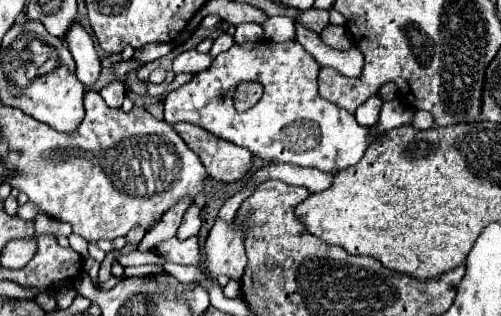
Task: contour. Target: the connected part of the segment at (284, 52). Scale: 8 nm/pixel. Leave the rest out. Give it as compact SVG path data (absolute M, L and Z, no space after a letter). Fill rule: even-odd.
M271 40L265 42L245 42L233 44L229 50L221 52L213 60L207 72L199 72L193 76L191 82L183 84L177 90L171 90L165 98L165 122L189 122L195 124L223 140L229 140L241 148L247 148L253 156L269 162L287 162L293 166L307 166L317 168L323 172L343 170L361 160L365 150L381 138L381 134L371 132L369 126L359 126L355 116L317 94L317 62L315 58L305 52L305 48L297 42L281 42L275 44ZM241 80L259 80L265 86L265 96L251 108L247 114L239 114L233 108L233 90Z

